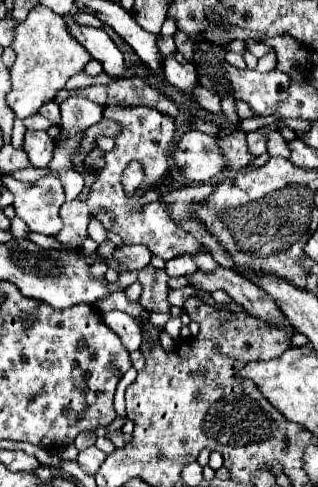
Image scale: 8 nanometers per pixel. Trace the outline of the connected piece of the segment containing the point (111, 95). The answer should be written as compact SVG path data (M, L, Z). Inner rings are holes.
M130 77L118 79L110 85L93 85L81 88L82 94L100 105L130 105L130 107L152 107L176 117L178 107L160 91L152 89L144 79Z

